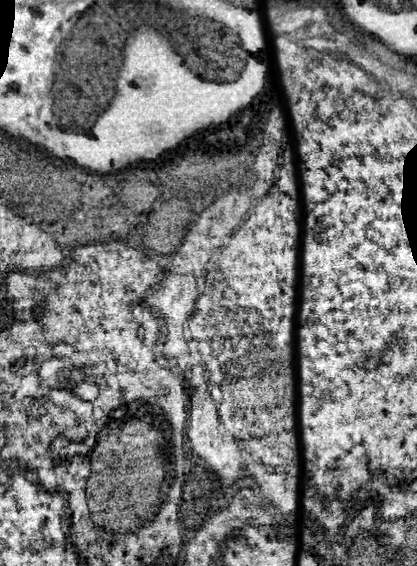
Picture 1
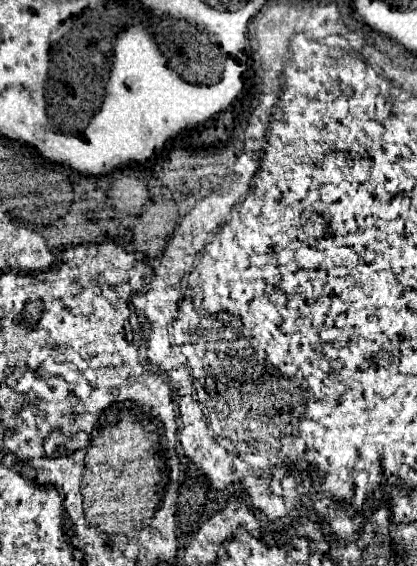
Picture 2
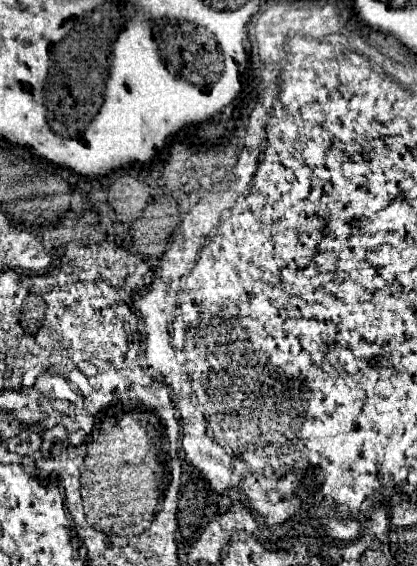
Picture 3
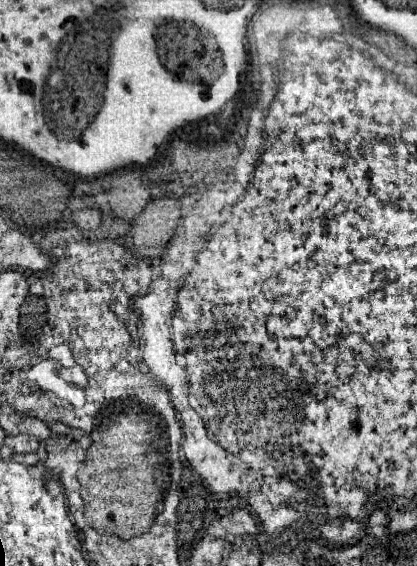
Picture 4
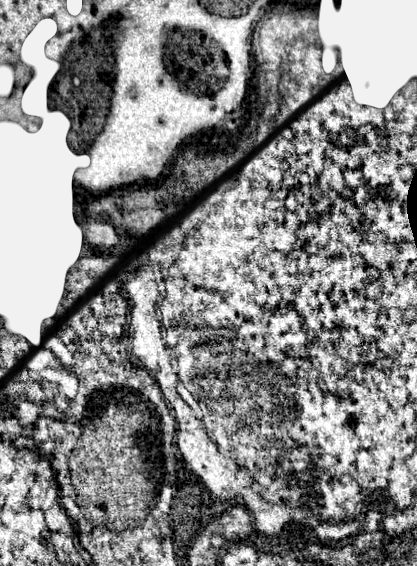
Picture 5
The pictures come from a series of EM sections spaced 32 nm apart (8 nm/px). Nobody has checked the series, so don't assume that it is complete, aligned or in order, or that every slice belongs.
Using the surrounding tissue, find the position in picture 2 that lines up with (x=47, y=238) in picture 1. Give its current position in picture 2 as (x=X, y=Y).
(x=41, y=238)

